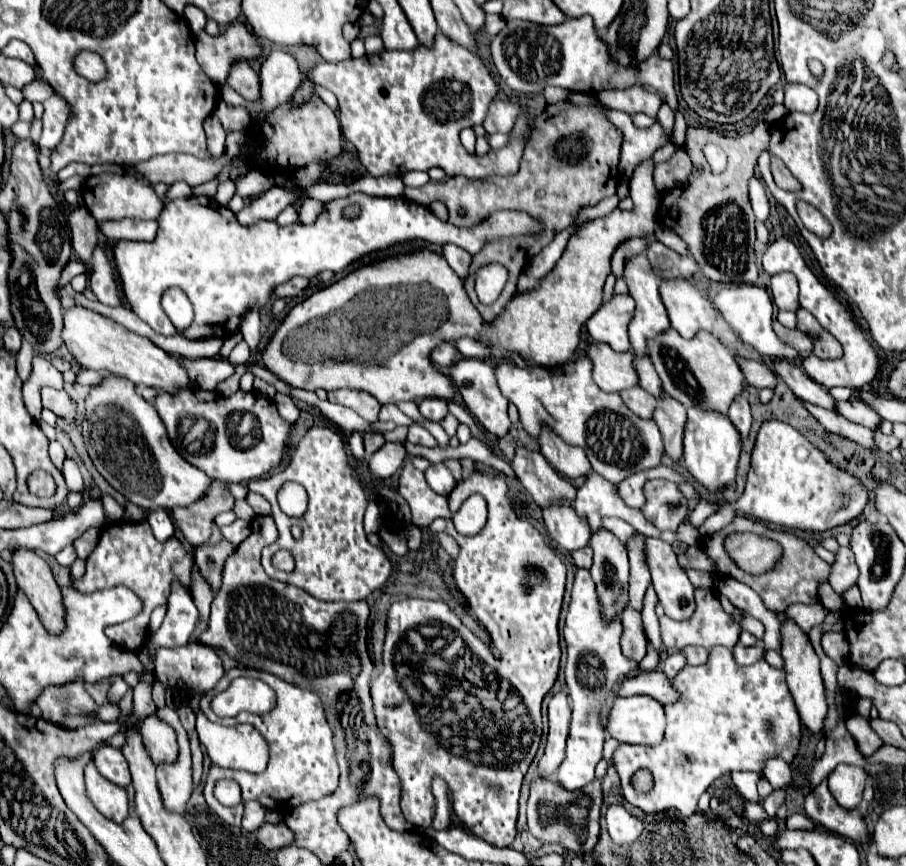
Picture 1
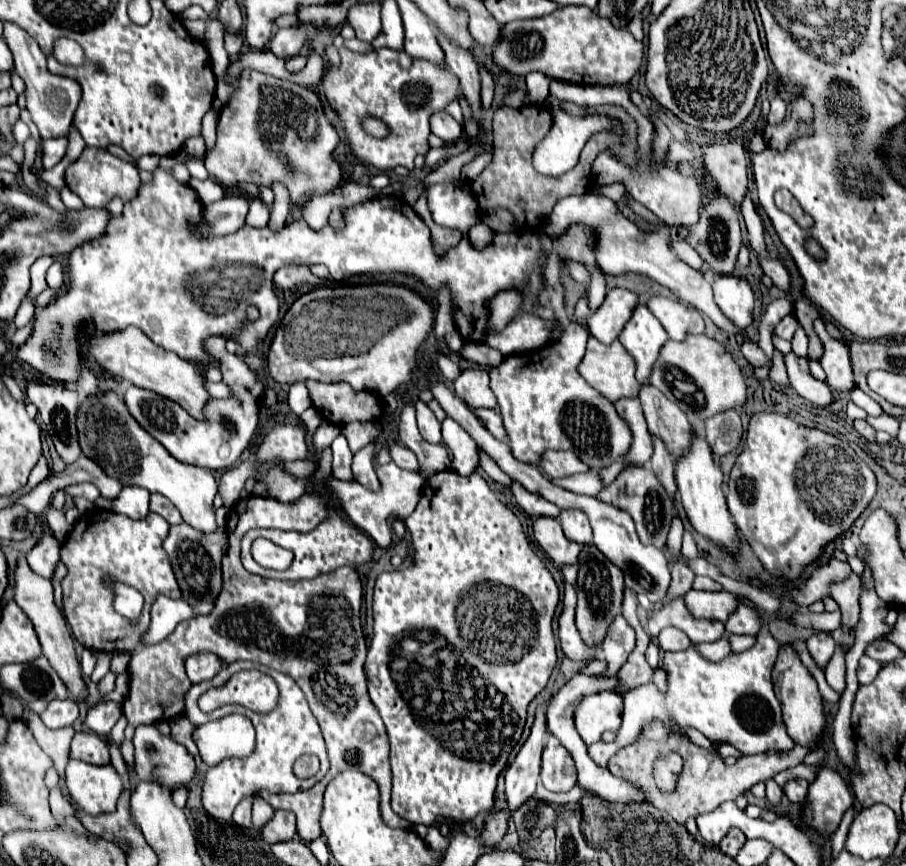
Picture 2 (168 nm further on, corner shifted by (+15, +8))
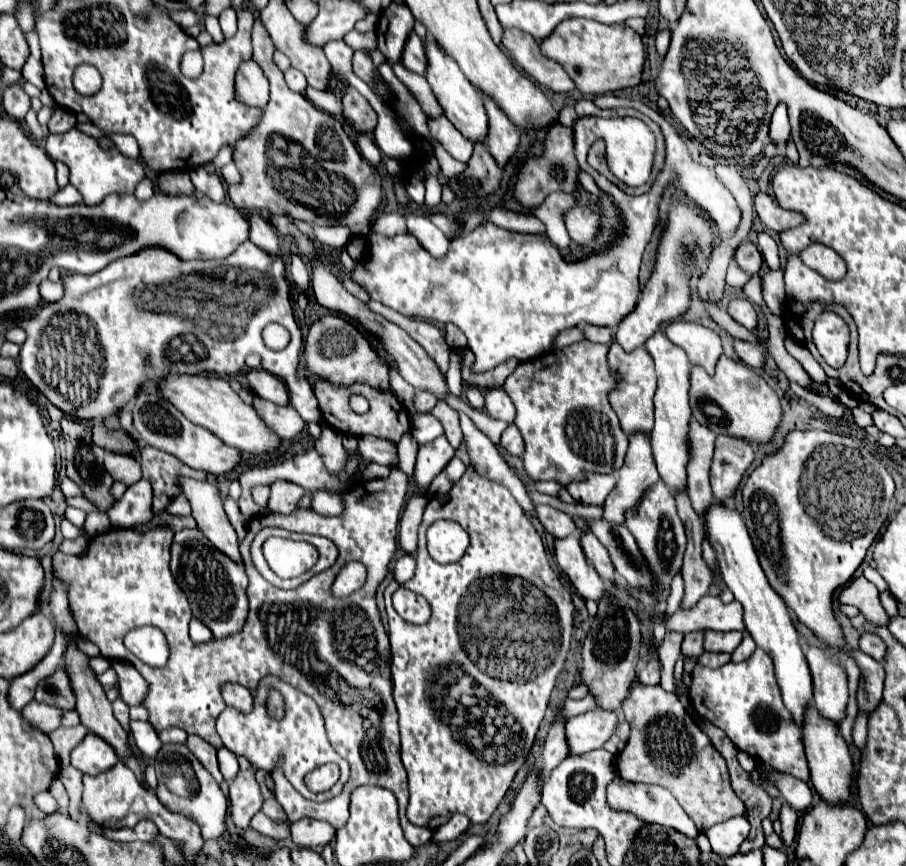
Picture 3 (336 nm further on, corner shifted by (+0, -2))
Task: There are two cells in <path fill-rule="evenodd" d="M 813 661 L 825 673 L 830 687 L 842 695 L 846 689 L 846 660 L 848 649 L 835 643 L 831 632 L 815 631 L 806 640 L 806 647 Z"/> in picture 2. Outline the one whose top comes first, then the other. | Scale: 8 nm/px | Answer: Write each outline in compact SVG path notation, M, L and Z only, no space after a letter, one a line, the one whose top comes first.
M815 631L812 636L806 640L806 647L813 661L817 664L819 669L823 669L833 656L836 647L831 632Z
M837 646L833 652L832 658L828 664L822 669L825 673L825 679L830 687L837 693L842 695L846 689L846 660L845 655L848 649L846 647Z

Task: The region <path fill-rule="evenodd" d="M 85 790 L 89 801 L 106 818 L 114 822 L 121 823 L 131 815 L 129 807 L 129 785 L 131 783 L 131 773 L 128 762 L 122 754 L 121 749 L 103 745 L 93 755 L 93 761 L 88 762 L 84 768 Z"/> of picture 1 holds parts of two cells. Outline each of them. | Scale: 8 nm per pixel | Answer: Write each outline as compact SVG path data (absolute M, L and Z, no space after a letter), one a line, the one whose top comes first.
M103 745L93 755L94 765L100 775L113 782L113 785L129 788L131 773L121 749Z
M94 761L88 762L84 768L85 790L89 801L106 818L121 823L131 815L129 807L129 788L113 785L100 775Z

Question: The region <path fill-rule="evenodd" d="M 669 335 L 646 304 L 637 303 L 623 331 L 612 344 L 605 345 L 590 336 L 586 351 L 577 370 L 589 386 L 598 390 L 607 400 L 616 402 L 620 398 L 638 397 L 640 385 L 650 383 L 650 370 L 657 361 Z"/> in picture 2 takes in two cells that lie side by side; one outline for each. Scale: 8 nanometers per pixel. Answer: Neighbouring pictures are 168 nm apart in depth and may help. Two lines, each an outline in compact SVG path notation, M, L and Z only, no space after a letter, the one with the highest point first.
M637 303L620 332L618 341L624 346L626 354L634 360L639 385L650 383L650 370L667 339L669 335L648 306Z
M590 336L587 341L586 351L579 363L577 370L589 386L598 390L607 400L616 402L620 398L638 397L640 390L636 379L634 360L626 354L624 346L616 339L612 344L605 345L595 337Z

